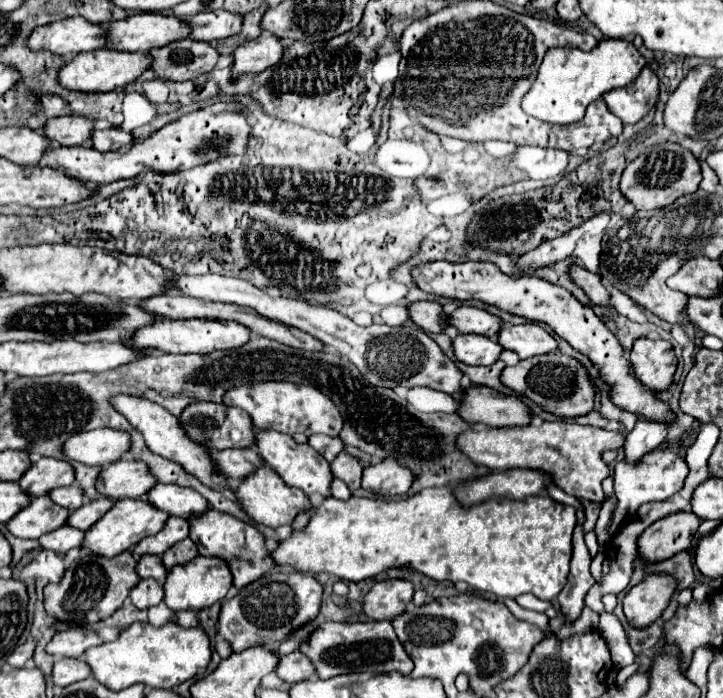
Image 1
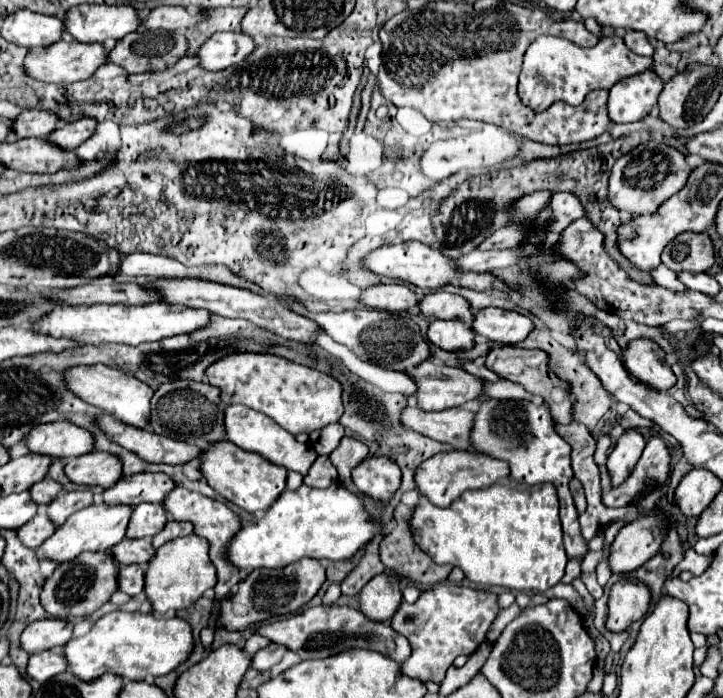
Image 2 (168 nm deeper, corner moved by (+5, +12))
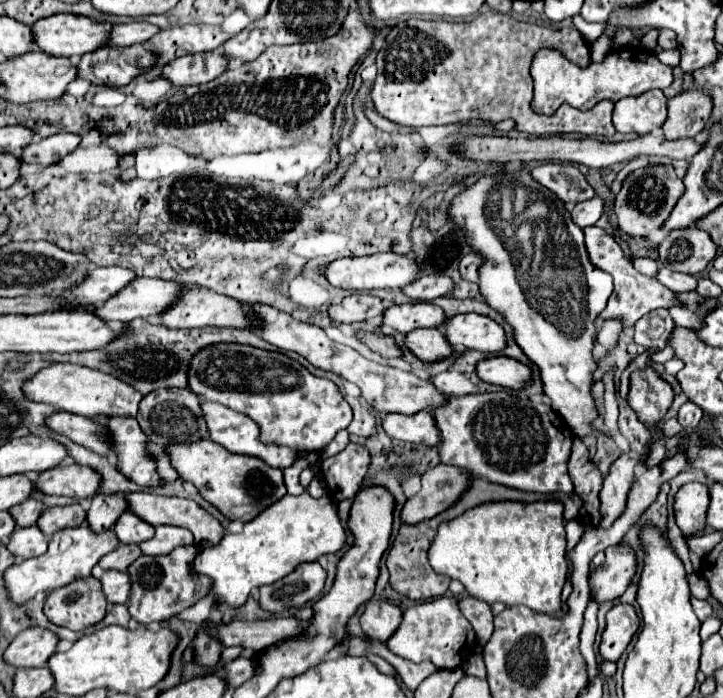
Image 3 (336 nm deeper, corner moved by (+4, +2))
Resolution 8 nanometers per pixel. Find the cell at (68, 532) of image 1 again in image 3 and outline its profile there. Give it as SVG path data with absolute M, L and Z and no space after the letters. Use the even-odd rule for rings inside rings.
M28 526L28 528L16 528L8 542L6 548L16 556L16 560L26 560L44 554L48 548L46 536L40 532L38 526Z

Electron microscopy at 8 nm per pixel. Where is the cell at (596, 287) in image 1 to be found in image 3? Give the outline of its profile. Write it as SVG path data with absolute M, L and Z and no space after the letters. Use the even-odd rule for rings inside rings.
M598 226L584 228L584 234L586 234L586 248L588 248L588 254L590 254L590 262L596 264L596 268L606 270L614 278L614 292L612 292L612 296L608 300L608 306L600 314L602 320L622 318L624 328L632 328L634 322L640 320L644 314L648 314L648 312L652 312L656 308L670 308L672 304L678 304L678 300L676 300L672 290L662 286L656 278L640 274L632 266L632 260L624 256L620 244L616 242L616 238L612 234L608 234L606 230L602 230Z

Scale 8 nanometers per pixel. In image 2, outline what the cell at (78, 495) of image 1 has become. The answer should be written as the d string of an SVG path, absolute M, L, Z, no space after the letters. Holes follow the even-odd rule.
M45 478L45 480L41 480L41 482L37 482L37 484L33 484L31 486L31 496L33 496L33 500L37 502L37 504L49 504L51 500L55 500L57 498L57 494L63 490L63 486L59 484L59 482L55 482L55 480L51 480L51 478Z

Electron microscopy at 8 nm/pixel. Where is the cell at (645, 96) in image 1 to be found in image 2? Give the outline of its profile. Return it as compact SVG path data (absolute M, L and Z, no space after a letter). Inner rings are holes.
M653 72L629 76L609 90L609 118L613 122L637 122L645 118L663 90L663 80Z

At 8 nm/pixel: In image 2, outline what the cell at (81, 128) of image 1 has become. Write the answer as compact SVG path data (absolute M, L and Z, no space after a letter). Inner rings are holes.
M23 110L13 124L13 132L17 138L49 136L57 130L59 122L61 118L51 110Z

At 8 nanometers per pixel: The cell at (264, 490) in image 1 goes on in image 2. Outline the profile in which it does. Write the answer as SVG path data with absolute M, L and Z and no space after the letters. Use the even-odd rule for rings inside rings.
M219 442L209 446L203 456L203 476L207 478L209 486L221 494L225 500L237 504L239 508L251 512L251 514L263 514L267 508L273 506L273 502L279 498L281 492L285 492L285 480L287 480L287 470L283 466L275 466L263 456L255 452L247 452L231 442Z

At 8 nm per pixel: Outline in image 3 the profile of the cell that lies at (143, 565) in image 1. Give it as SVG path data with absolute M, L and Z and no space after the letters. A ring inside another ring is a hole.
M120 544L116 550L108 552L100 558L98 566L102 570L120 570L126 572L126 568L142 554L142 550L136 544Z

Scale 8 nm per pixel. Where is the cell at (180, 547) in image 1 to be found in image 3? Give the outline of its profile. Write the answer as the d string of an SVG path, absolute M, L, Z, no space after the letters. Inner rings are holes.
M156 526L156 534L154 538L140 542L140 548L144 554L150 556L160 556L160 554L168 554L178 546L188 546L192 544L194 538L186 528L178 528L178 526Z

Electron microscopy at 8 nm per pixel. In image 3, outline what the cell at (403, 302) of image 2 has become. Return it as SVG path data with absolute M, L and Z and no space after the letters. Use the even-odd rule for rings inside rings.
M358 292L346 296L340 304L328 306L328 316L334 324L364 322L368 318L380 316L382 312L384 312L384 304L380 298L374 298L370 294L358 294Z

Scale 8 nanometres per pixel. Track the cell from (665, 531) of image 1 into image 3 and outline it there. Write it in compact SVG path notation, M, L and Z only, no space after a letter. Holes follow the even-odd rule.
M618 544L606 550L604 562L590 574L590 598L600 602L616 600L624 594L636 574L636 556L630 546Z

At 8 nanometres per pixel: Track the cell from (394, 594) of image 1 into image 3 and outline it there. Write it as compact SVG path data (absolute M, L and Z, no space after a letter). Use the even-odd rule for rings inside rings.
M382 598L370 600L364 614L360 616L360 626L364 634L372 640L386 642L402 622L402 610L394 604L388 604Z

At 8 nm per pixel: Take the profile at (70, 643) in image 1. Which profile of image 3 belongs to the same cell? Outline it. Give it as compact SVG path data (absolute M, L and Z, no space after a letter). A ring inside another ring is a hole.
M22 630L6 648L4 660L14 668L42 668L56 650L58 636L50 630Z

